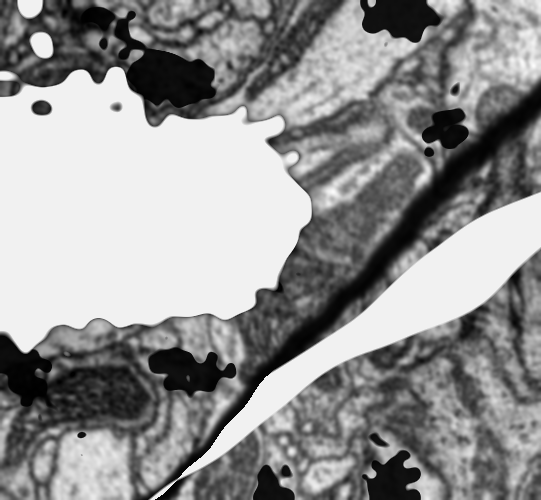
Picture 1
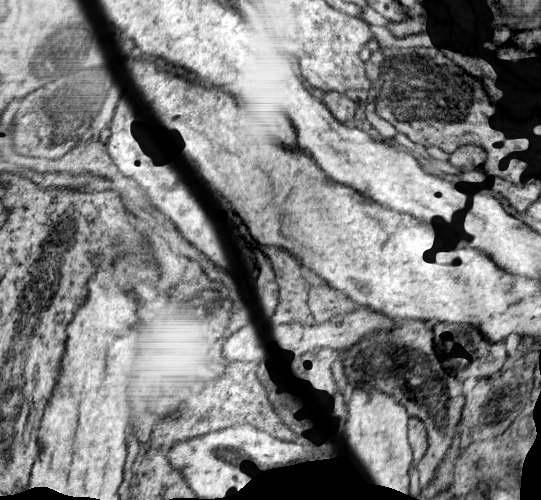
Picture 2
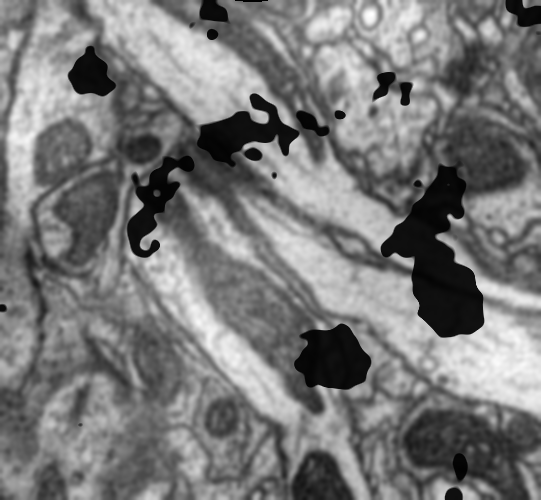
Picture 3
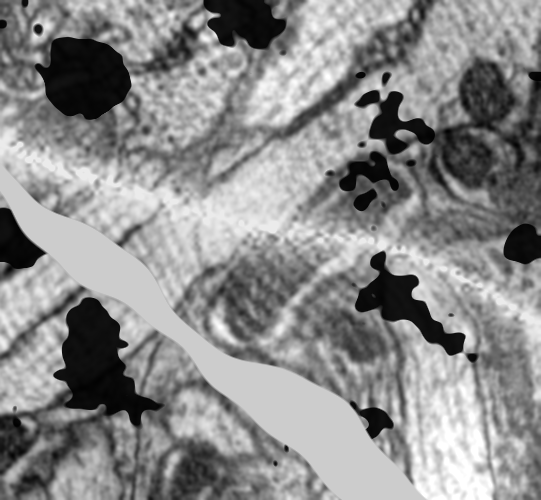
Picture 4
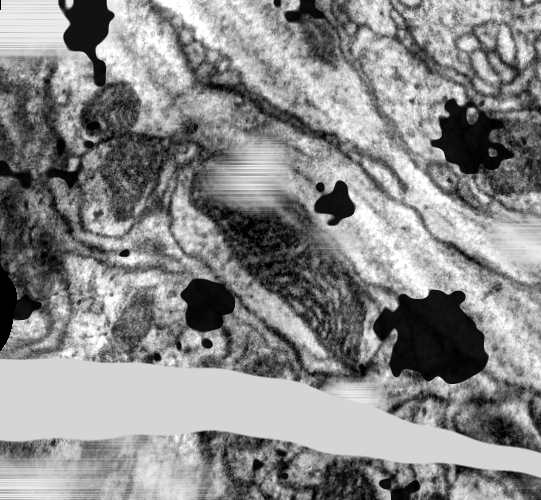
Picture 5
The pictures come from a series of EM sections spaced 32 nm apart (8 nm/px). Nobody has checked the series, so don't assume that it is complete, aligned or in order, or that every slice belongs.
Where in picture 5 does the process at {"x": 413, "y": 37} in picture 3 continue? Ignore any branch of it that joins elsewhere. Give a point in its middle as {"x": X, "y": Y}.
{"x": 469, "y": 43}

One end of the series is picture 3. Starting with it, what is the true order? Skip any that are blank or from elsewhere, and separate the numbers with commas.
3, 1, 2, 5, 4

